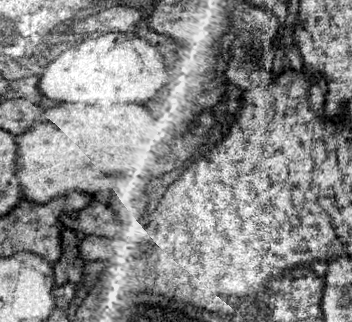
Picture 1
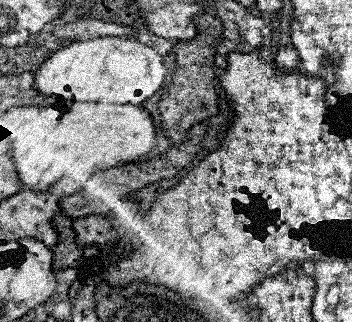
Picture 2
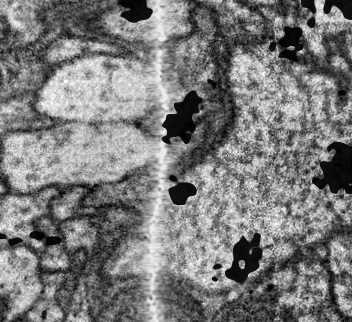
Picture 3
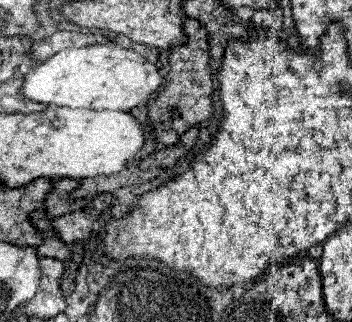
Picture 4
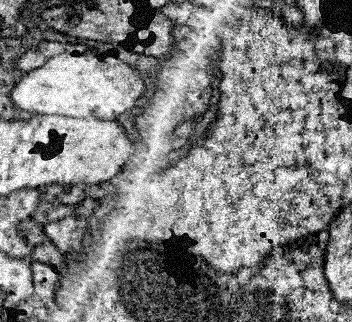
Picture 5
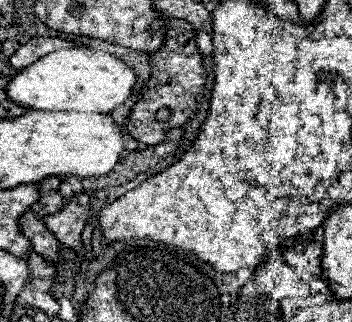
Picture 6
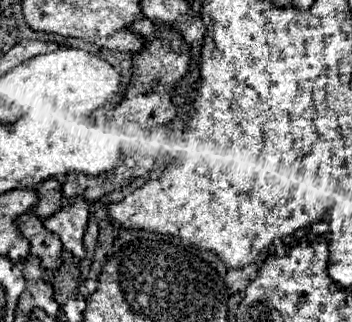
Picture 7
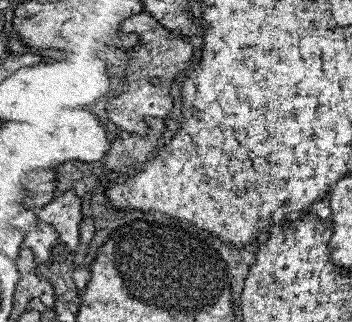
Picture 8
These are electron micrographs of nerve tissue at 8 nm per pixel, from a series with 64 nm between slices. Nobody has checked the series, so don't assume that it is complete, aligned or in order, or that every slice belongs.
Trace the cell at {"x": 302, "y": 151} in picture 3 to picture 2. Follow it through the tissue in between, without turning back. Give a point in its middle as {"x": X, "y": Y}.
{"x": 280, "y": 189}

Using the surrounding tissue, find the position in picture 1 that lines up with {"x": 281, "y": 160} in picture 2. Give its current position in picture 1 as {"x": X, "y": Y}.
{"x": 279, "y": 149}

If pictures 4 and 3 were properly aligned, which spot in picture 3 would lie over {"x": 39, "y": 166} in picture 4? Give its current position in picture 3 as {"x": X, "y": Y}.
{"x": 41, "y": 176}

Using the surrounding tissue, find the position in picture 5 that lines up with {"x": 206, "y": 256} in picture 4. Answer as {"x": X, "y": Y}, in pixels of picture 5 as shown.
{"x": 210, "y": 249}

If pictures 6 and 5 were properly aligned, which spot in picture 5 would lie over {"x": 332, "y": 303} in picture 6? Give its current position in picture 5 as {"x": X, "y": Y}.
{"x": 336, "y": 296}

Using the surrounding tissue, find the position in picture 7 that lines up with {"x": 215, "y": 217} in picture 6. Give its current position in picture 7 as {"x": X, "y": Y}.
{"x": 220, "y": 219}

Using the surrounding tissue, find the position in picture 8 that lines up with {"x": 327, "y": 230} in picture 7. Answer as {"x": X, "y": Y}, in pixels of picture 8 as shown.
{"x": 326, "y": 222}

